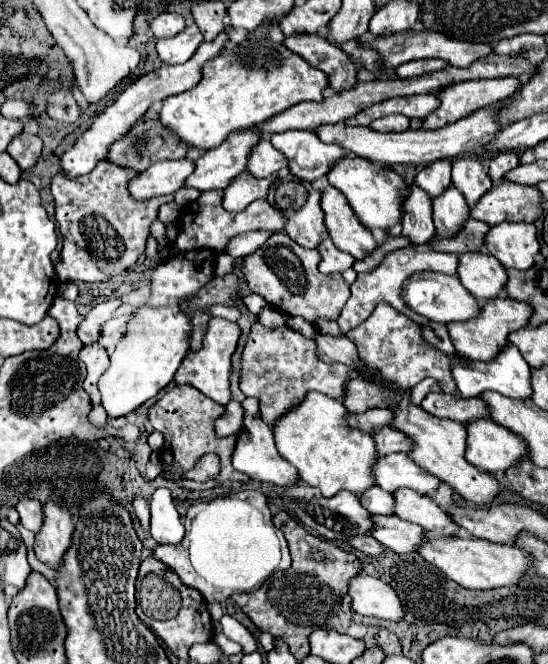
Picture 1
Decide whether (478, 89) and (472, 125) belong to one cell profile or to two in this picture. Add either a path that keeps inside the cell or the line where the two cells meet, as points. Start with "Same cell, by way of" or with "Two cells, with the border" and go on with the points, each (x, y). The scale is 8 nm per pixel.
Two cells, with the border (433, 130), (453, 122), (458, 122), (461, 118), (466, 118), (481, 108), (491, 107), (493, 104), (501, 103), (502, 101), (510, 101)

